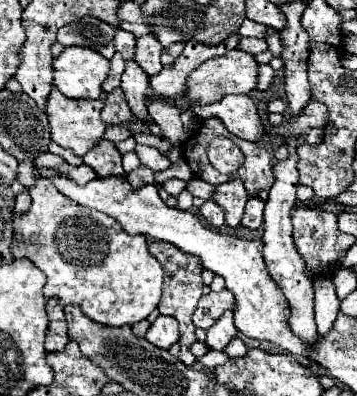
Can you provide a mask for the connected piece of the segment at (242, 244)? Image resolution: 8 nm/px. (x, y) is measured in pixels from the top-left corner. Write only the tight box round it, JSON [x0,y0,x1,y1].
[39,169,309,357]

